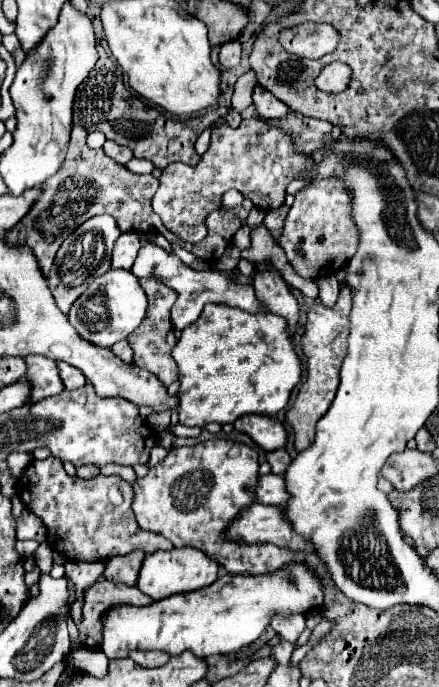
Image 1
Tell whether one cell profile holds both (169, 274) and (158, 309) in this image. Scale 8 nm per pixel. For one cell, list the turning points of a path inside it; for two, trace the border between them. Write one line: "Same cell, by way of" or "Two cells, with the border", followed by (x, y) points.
Two cells, with the border (139, 279), (159, 279), (167, 287), (176, 291), (178, 297), (170, 312), (174, 328)

